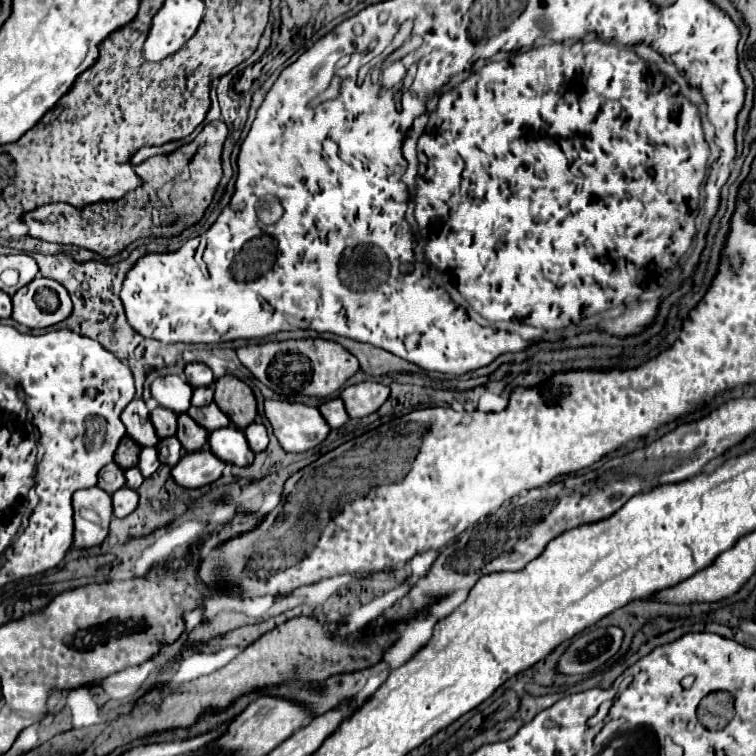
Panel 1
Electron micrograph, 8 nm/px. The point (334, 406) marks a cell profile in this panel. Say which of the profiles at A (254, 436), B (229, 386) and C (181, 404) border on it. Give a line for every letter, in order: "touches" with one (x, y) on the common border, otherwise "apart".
A: apart
B: apart
C: apart

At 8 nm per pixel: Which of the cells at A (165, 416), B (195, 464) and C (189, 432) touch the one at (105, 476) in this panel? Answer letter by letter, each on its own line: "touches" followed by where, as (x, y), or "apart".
A: apart
B: apart
C: apart

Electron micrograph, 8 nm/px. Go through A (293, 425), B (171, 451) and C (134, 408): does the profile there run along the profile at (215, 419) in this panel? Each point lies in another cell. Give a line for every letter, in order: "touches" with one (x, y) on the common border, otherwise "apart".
A: apart
B: apart
C: apart

